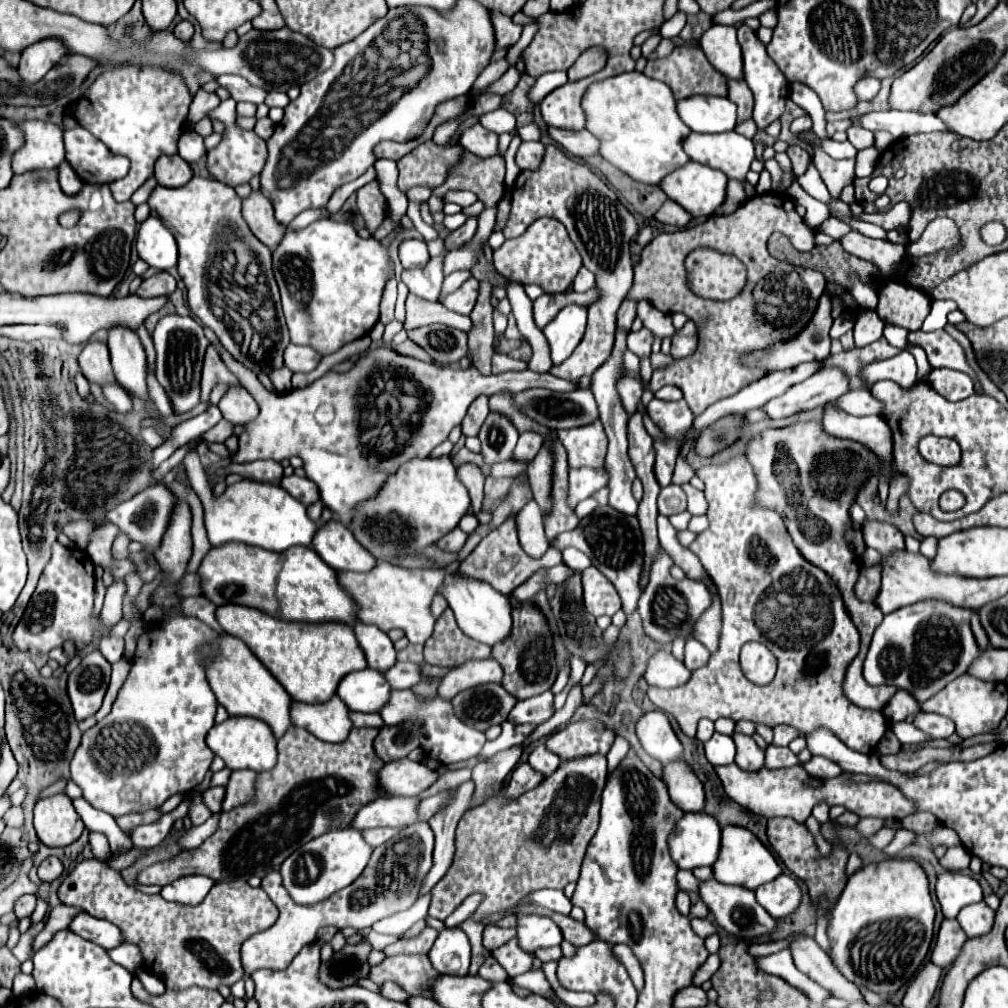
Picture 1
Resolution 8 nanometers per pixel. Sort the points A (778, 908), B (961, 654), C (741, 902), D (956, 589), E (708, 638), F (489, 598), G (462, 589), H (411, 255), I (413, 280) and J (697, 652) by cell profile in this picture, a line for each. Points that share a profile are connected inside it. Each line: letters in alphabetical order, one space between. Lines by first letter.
A
B
C
D
E
F G
H
I
J

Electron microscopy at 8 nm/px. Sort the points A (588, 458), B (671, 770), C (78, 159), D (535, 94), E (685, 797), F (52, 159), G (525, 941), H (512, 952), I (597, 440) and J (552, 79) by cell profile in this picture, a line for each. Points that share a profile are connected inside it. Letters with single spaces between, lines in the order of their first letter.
A I
B E
C
D J
F
G
H

